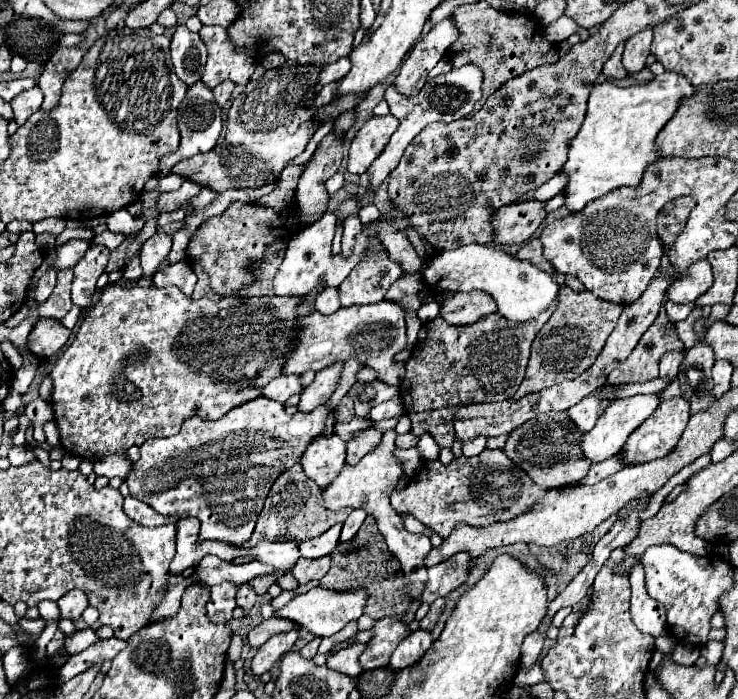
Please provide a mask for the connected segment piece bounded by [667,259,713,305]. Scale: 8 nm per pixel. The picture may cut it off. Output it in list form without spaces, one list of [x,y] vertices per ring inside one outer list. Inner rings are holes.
[[[707,259],[703,261],[695,261],[695,265],[691,265],[691,269],[687,269],[687,275],[681,277],[679,281],[675,281],[669,289],[667,295],[673,303],[695,303],[697,297],[701,297],[711,285],[713,285],[713,277],[711,277],[711,265]]]

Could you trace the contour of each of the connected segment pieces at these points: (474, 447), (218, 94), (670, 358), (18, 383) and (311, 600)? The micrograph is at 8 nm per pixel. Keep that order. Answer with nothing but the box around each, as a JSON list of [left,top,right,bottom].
[[462,436,487,457],[213,81,235,107],[659,351,683,385],[13,363,35,395],[275,587,367,637]]

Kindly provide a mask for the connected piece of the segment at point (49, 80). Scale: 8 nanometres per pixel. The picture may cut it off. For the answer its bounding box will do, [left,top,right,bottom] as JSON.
[39,47,85,111]

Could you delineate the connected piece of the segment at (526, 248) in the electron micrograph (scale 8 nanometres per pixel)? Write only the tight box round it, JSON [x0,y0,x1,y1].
[515,239,557,277]

